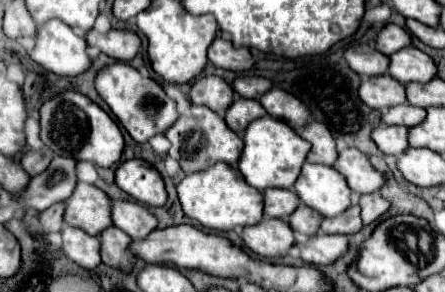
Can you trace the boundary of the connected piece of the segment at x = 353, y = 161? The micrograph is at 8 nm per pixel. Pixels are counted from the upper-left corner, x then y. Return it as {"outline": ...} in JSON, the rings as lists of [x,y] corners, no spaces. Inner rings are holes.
{"outline":[[[355,147],[341,149],[333,167],[339,173],[343,173],[343,177],[347,179],[347,185],[355,193],[373,193],[373,191],[379,191],[379,187],[383,185],[383,175],[375,171],[367,161],[367,157]]]}

